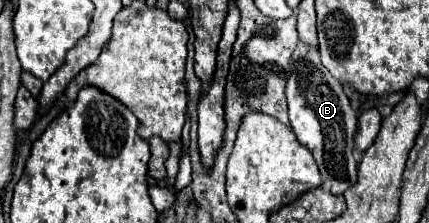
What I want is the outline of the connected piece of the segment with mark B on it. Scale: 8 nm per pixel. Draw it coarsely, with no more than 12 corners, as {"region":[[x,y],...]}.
{"region":[[301,41],[285,87],[291,129],[323,185],[357,181],[357,115]]}

